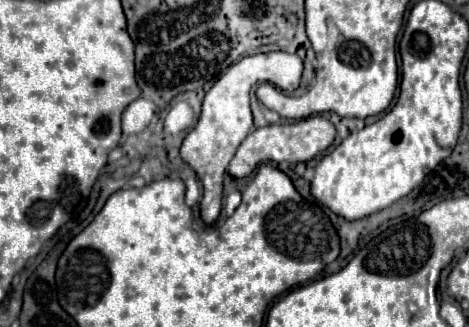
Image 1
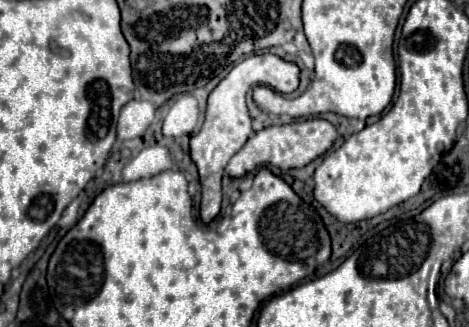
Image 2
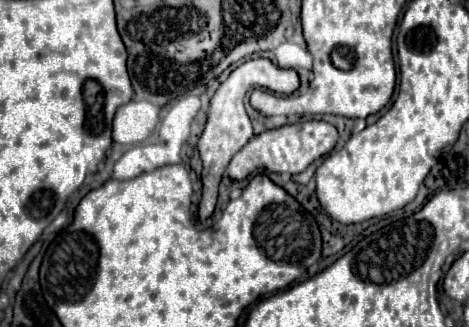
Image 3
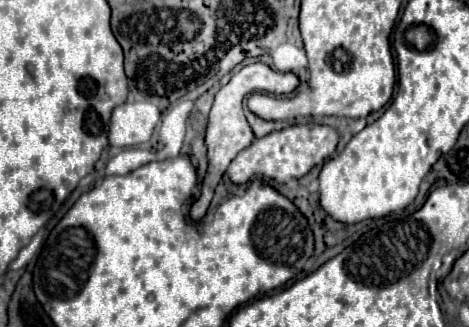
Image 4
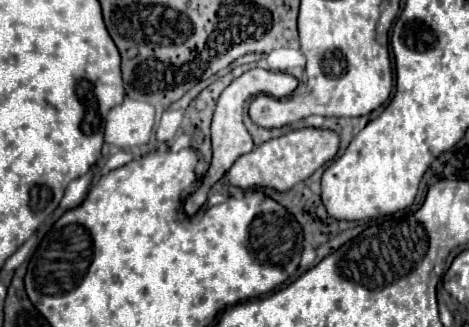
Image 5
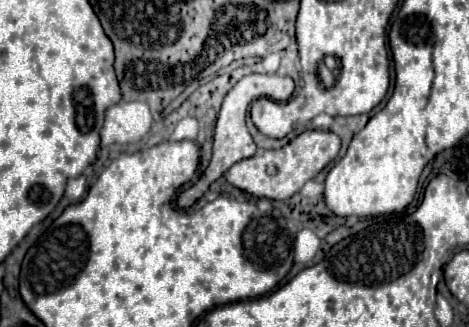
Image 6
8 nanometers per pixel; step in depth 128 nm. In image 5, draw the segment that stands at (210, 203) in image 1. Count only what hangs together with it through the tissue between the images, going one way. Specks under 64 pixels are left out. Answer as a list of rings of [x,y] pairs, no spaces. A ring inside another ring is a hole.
[[[252,68],[248,72],[244,72],[240,78],[236,78],[228,88],[224,88],[224,92],[220,94],[218,102],[216,102],[216,108],[214,108],[214,118],[212,118],[212,164],[206,172],[206,176],[202,178],[202,184],[200,188],[188,196],[186,204],[184,204],[184,210],[188,216],[194,216],[208,200],[208,192],[210,188],[226,174],[226,170],[238,160],[238,156],[246,154],[252,150],[252,136],[248,134],[248,130],[244,128],[244,122],[242,122],[242,112],[244,112],[244,102],[252,96],[258,96],[258,94],[268,94],[268,96],[274,96],[274,98],[282,98],[282,96],[290,96],[298,86],[298,80],[290,74],[284,74],[284,72],[272,72],[272,70],[264,70],[264,68]]]

